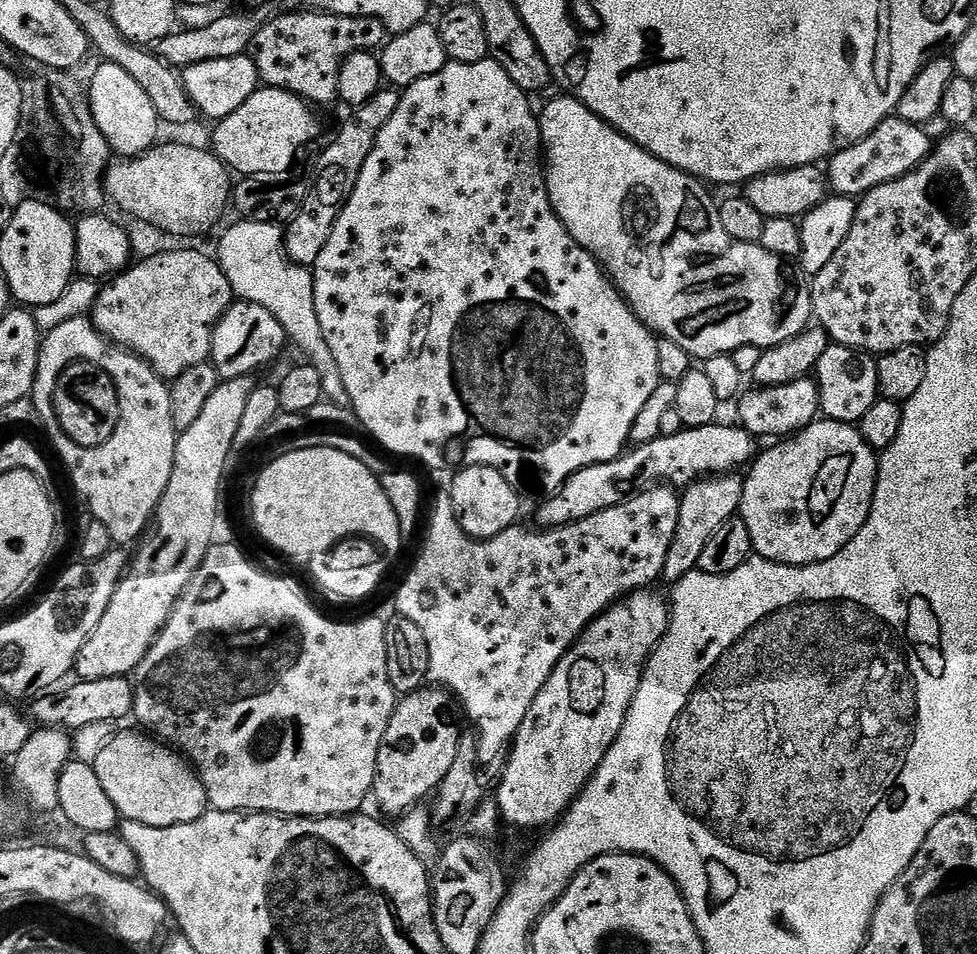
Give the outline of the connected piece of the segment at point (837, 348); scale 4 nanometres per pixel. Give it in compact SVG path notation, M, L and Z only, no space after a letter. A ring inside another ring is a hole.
M829 343L826 354L818 358L814 379L820 389L820 412L829 420L855 425L874 406L880 396L876 360L869 353L841 344Z

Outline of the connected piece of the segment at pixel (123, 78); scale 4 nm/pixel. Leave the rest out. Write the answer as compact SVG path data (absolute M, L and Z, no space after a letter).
M107 62L101 63L99 66L101 68L92 76L92 85L87 85L86 88L88 104L92 107L94 114L96 131L102 137L103 143L109 144L117 152L117 157L135 158L140 156L157 143L156 135L161 121L160 115L154 110L150 97L144 93L142 86L138 86L138 82L134 82L134 78L130 78L130 74L126 74L126 70L122 70L122 66L114 66Z

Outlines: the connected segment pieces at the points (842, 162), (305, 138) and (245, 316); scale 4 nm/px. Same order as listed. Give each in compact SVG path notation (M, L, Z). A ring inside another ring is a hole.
M895 114L889 116L874 131L866 134L866 138L854 142L854 146L846 146L841 152L836 152L830 157L826 164L829 189L837 196L859 198L886 182L892 182L910 174L910 170L917 168L931 154L934 147L933 137L928 137L924 131L921 125L906 122Z
M267 86L257 87L256 93L250 98L246 98L246 102L242 102L242 106L238 106L238 110L234 110L234 114L230 114L226 119L219 121L215 125L216 129L210 132L210 148L216 153L216 157L221 160L233 173L239 174L241 177L250 176L278 176L283 177L292 168L292 159L296 156L299 148L304 148L316 135L320 132L320 124L316 121L316 116L312 112L307 100L301 100L299 96L290 94L281 88L270 88Z
M234 302L216 324L212 335L210 362L216 367L221 380L252 376L259 368L274 363L284 344L286 345L284 327L280 325L278 318L274 318L274 314L270 314L270 310L257 304Z

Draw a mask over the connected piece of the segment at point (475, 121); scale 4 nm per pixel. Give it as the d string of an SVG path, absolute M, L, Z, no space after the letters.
M491 58L473 64L447 63L438 74L430 74L430 78L422 78L414 82L410 87L403 89L398 110L382 126L378 138L374 142L374 150L370 150L370 158L362 166L358 174L358 182L350 194L350 198L344 204L344 208L338 214L334 222L334 230L330 230L330 238L326 246L322 246L322 254L318 254L318 262L311 269L314 278L314 306L318 310L318 322L322 326L322 334L326 337L326 343L330 345L330 350L334 353L335 360L338 361L338 371L342 373L342 386L346 386L348 404L356 411L358 419L364 423L364 428L385 448L388 452L397 452L400 456L413 456L416 460L421 460L428 468L452 468L459 470L470 466L490 466L498 470L514 486L514 490L520 493L521 497L540 496L547 498L554 496L556 491L564 485L578 470L586 466L594 466L598 462L610 462L616 460L625 451L626 445L631 441L631 427L634 420L642 411L642 406L650 399L650 394L659 384L661 384L660 371L658 370L658 346L657 337L644 323L632 312L624 297L621 296L616 285L608 279L608 273L600 267L596 259L588 253L566 230L564 223L560 221L560 215L552 208L552 203L548 197L548 182L546 179L546 168L542 163L542 145L540 143L540 122L537 113L532 112L532 104L529 93L523 92L494 62Z

